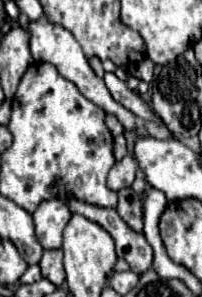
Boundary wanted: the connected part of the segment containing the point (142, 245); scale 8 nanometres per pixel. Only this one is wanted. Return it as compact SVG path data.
M65 198L63 202L71 208L71 212L77 212L77 214L97 222L99 226L103 226L115 240L117 256L123 258L131 266L133 272L137 272L141 276L153 266L153 248L151 248L151 244L145 240L143 234L133 232L121 220L121 216L117 216L117 212L113 208L99 208L99 206L85 204L85 202L75 200L75 198Z

